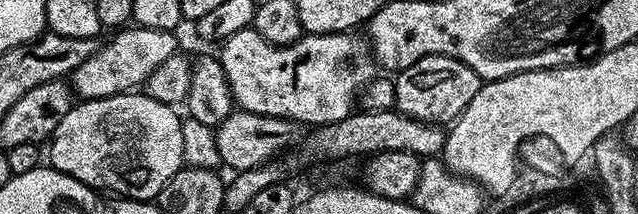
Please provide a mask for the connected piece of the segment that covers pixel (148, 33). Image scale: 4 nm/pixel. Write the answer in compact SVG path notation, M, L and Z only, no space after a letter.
M124 27L115 34L113 41L101 44L77 69L70 74L70 85L75 96L80 99L102 99L115 93L130 93L139 90L147 82L148 77L170 55L178 51L177 34L172 31Z

